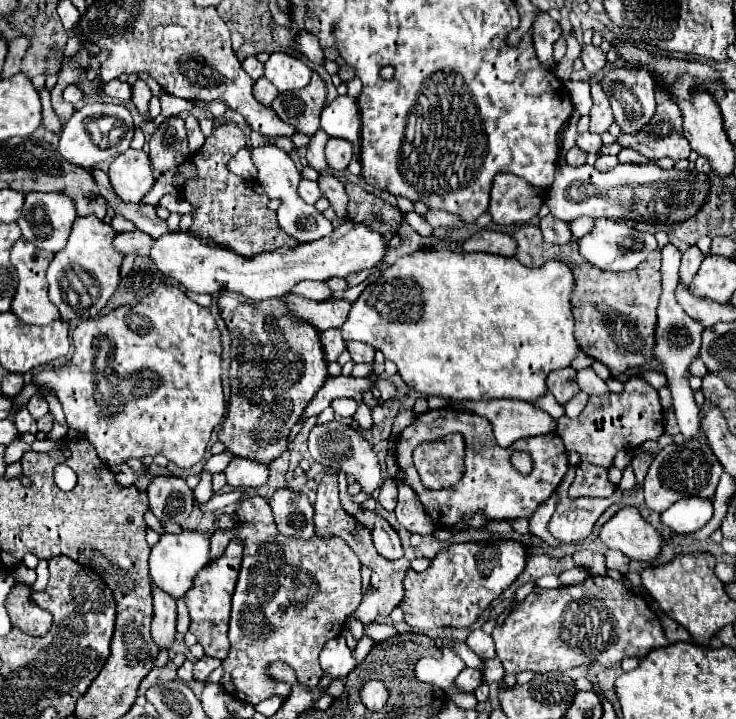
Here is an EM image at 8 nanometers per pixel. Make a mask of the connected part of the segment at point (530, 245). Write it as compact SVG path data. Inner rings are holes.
M522 226L512 232L518 240L520 248L516 258L532 268L542 266L548 260L560 260L568 264L576 276L576 290L572 296L572 308L576 316L576 340L580 348L606 364L614 378L624 374L628 368L646 366L654 360L654 344L656 344L656 308L662 294L660 280L660 250L652 252L648 260L644 260L632 272L606 272L592 266L588 260L580 256L578 242L568 244L550 244L542 238L538 226Z

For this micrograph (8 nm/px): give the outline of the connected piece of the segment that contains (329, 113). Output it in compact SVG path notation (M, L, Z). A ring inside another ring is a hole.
M338 96L322 112L322 130L332 138L342 138L352 142L354 154L360 152L360 112L356 98Z

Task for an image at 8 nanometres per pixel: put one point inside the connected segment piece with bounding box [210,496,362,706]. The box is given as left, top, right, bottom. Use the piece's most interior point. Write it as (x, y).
(292, 596)

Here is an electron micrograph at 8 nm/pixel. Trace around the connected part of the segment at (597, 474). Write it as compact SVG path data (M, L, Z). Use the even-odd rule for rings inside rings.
M580 464L576 468L576 478L568 490L572 498L608 498L614 494L614 484L608 480L608 470L602 466L592 466L592 464Z

